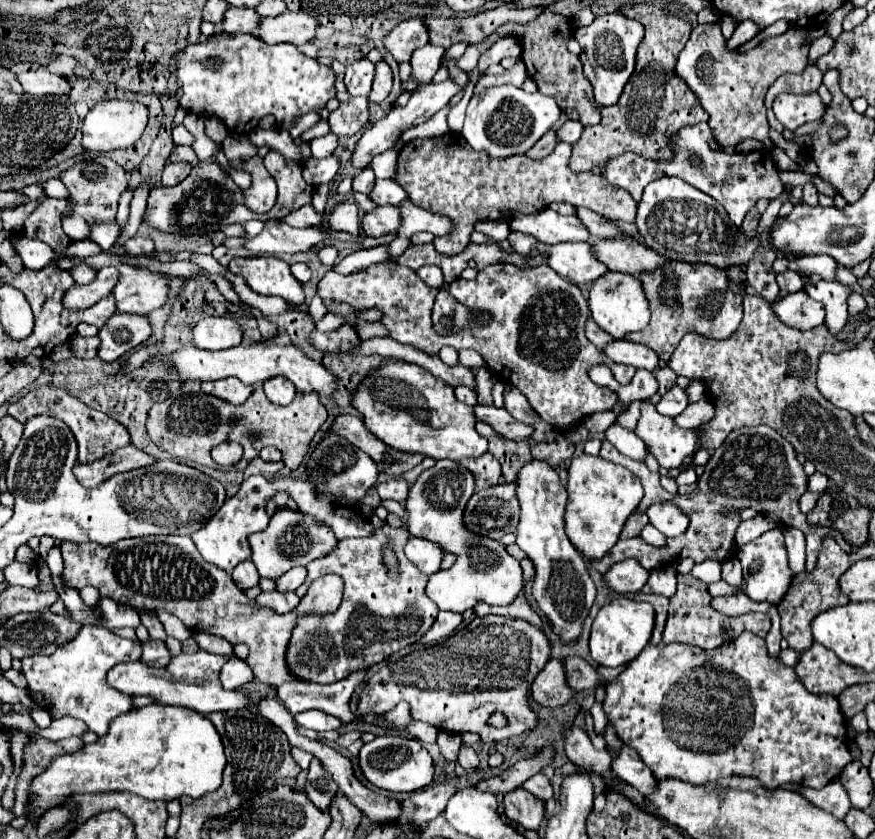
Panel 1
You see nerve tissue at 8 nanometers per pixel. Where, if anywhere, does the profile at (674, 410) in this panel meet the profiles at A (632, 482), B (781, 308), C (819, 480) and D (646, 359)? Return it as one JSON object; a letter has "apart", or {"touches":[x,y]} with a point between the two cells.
{"A":"apart","B":"apart","C":"apart","D":"apart"}

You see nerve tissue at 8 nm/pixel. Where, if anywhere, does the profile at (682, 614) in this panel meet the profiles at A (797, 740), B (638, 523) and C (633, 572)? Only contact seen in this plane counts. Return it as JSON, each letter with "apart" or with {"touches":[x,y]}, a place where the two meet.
{"A":{"touches":[715,647]},"B":"apart","C":"apart"}

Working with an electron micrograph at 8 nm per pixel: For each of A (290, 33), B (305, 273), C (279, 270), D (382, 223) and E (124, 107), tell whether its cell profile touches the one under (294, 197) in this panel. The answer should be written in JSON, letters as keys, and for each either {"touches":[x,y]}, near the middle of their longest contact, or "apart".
{"A":"apart","B":"apart","C":"apart","D":"apart","E":"apart"}

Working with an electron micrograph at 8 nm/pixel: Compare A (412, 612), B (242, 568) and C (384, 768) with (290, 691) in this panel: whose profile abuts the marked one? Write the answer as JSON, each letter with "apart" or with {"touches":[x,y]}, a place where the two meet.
{"A":{"touches":[331,683]},"B":"apart","C":"apart"}

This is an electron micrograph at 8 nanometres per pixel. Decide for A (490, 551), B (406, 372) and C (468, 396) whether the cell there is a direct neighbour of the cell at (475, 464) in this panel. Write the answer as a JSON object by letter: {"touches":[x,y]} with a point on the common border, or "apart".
{"A":{"touches":[469,473]},"B":{"touches":[473,457]},"C":"apart"}

